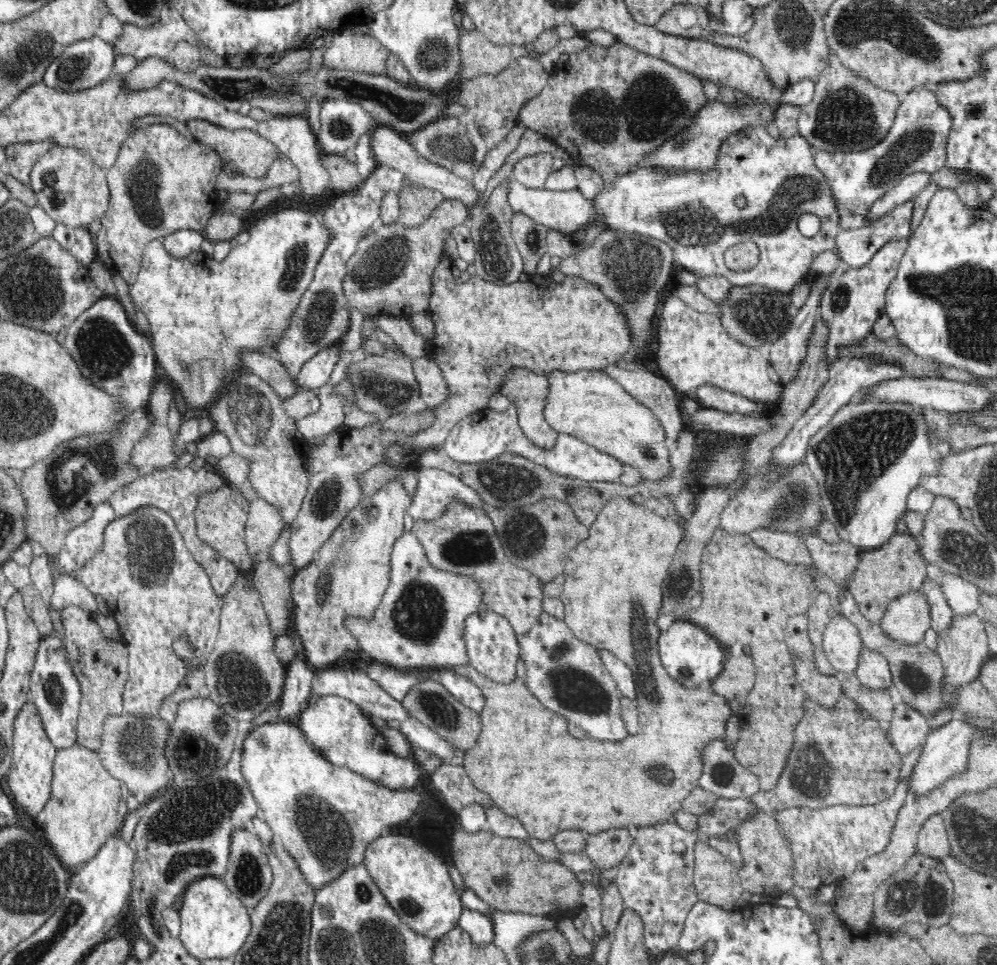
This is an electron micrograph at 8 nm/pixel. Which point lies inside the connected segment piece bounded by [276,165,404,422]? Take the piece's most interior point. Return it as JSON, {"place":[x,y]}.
{"place":[322,318]}

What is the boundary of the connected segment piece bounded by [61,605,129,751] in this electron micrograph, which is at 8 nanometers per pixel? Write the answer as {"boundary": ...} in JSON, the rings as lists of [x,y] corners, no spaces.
{"boundary":[[[74,605],[66,606],[61,610],[61,621],[65,628],[66,651],[73,655],[73,670],[82,687],[76,744],[96,751],[101,745],[106,717],[124,712],[122,697],[129,677],[128,651],[122,640],[108,641],[102,635],[93,612]]]}

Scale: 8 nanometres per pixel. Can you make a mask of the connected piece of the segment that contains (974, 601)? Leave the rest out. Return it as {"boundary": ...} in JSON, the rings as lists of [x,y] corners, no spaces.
{"boundary":[[[941,573],[938,578],[944,598],[956,615],[980,613],[981,590],[972,582],[950,573]]]}

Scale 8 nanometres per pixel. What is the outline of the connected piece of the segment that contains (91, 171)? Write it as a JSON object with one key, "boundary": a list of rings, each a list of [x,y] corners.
{"boundary":[[[51,146],[32,166],[29,173],[30,188],[36,193],[37,203],[55,220],[70,228],[88,228],[96,218],[102,219],[108,202],[110,190],[101,169],[85,150],[68,146]]]}

